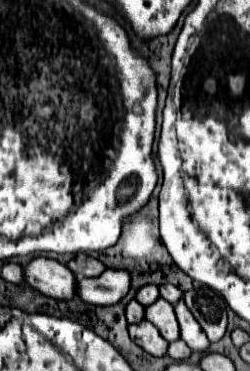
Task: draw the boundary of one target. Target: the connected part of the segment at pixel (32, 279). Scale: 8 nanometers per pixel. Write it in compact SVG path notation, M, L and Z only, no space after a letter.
M36 256L24 266L24 282L34 290L58 300L68 300L76 294L74 274L58 260L44 256Z

